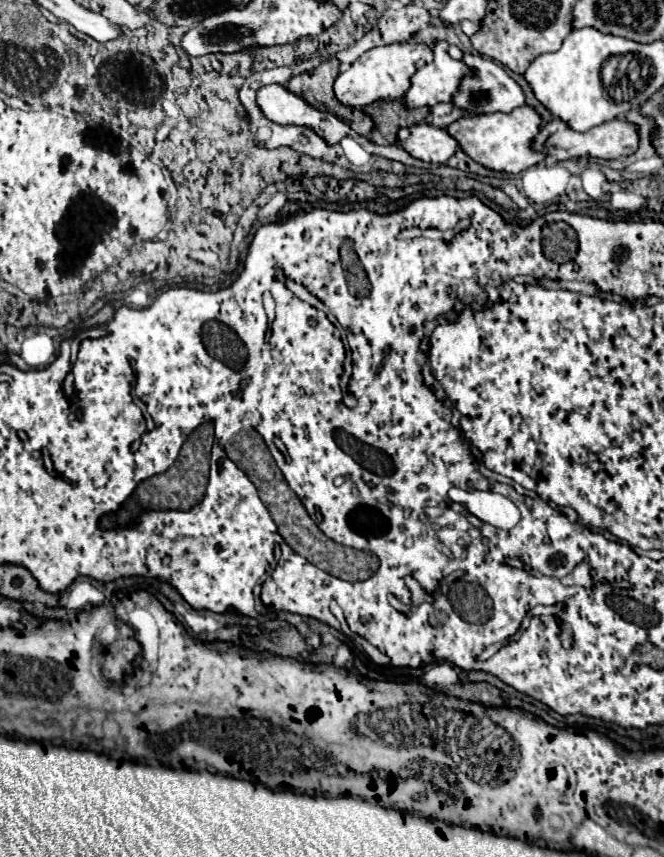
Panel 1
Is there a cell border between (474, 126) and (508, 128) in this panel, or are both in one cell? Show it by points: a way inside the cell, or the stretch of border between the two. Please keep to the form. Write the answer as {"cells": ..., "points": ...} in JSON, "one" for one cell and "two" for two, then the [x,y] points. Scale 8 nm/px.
{"cells":"one","points":[[491,122]]}

